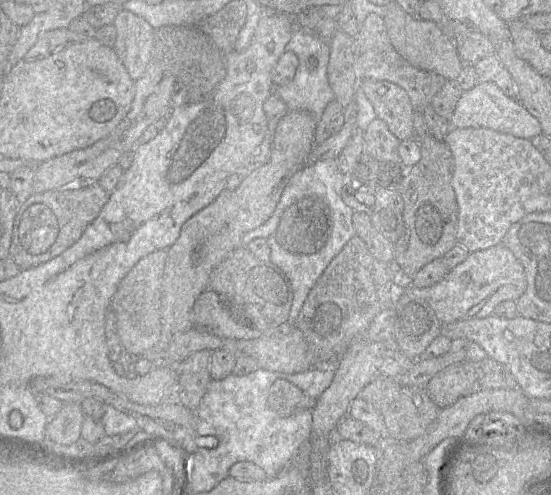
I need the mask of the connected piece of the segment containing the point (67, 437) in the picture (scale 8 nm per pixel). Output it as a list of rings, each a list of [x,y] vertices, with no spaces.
[[[64,403],[53,417],[48,417],[46,439],[48,442],[70,445],[80,437],[84,414],[79,403]]]

